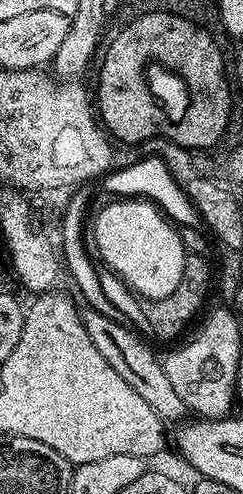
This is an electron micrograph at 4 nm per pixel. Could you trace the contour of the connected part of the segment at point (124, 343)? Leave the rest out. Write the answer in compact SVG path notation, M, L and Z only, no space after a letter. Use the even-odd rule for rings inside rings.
M90 309L84 312L83 322L87 337L91 337L91 342L107 360L107 365L111 365L111 369L115 369L115 373L119 373L119 377L123 377L123 381L127 381L127 385L131 385L131 389L135 389L135 393L139 393L139 397L143 397L143 401L147 401L147 405L155 409L162 421L181 421L186 418L185 402L181 400L179 393L175 393L171 381L167 381L164 362L159 355L157 359L156 353L131 328L124 327L124 322L117 322Z

